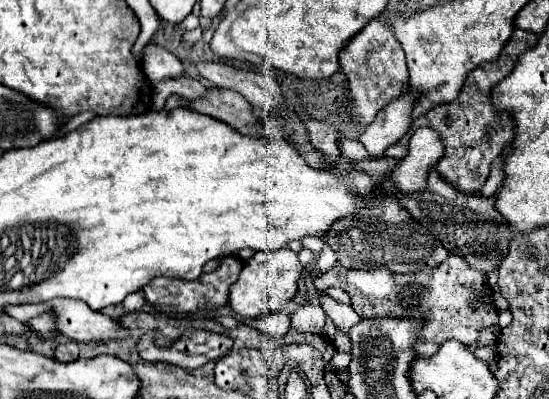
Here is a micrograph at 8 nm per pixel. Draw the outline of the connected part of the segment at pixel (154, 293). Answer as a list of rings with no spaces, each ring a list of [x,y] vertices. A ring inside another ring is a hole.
[[[224,257],[222,265],[214,273],[202,273],[196,281],[182,281],[182,279],[166,279],[156,277],[152,279],[142,291],[146,301],[156,309],[164,313],[196,313],[200,309],[218,309],[228,303],[228,293],[232,283],[236,283],[238,273],[242,271],[242,261],[236,257]]]

